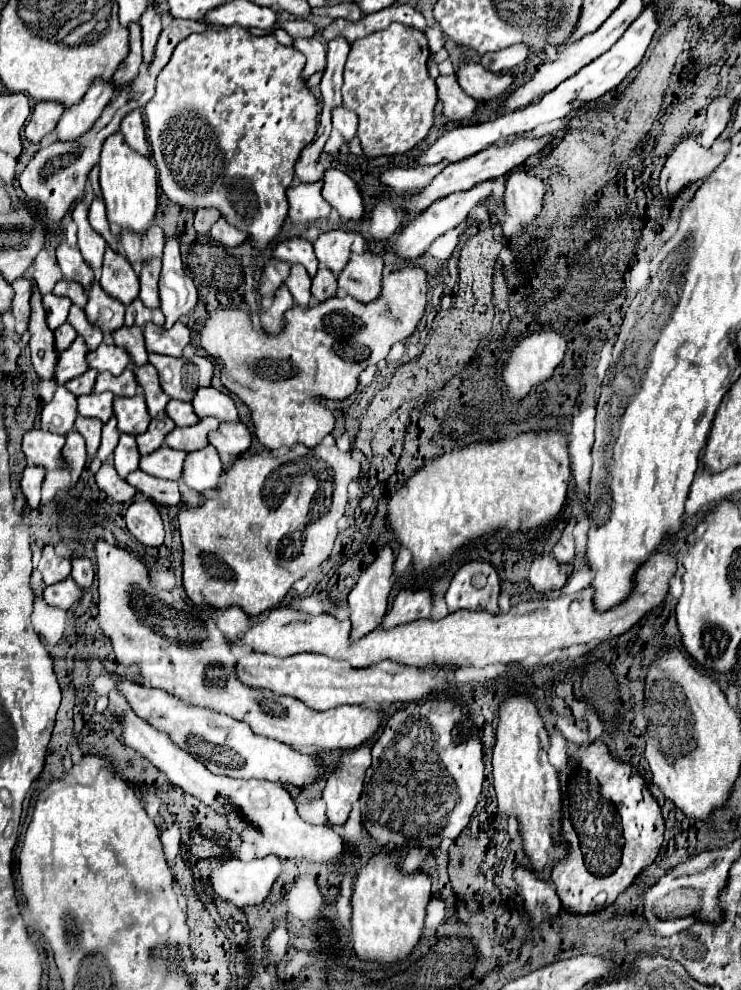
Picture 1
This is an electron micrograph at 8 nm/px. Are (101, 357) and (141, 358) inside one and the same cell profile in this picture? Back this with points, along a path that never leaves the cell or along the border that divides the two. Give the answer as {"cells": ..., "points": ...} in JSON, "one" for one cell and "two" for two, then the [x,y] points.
{"cells":"two","points":[[109,338],[112,340],[113,343],[115,343],[115,345],[118,345],[119,347],[124,347],[129,352],[130,358],[132,359],[131,365]]}

